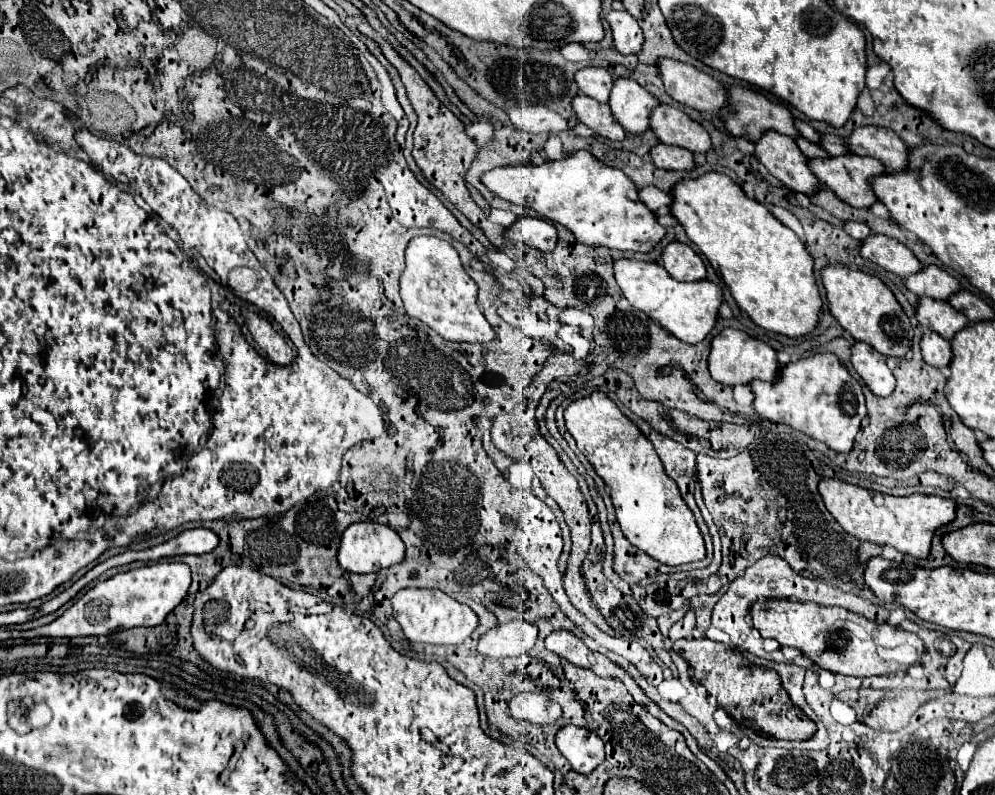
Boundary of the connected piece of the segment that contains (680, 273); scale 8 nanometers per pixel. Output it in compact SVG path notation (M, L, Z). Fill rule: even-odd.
M671 242L665 246L661 254L661 266L675 280L691 282L705 278L705 264L699 254L695 254L687 244L681 242Z

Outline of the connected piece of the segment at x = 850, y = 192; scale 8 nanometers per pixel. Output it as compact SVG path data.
M843 154L835 158L815 158L807 166L815 178L825 184L835 196L853 208L869 208L875 202L869 178L885 172L883 164L875 158Z

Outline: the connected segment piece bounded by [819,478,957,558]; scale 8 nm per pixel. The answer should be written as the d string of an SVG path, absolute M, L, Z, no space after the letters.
M823 478L819 482L819 494L831 516L839 522L839 526L847 534L873 544L893 546L901 554L909 554L915 558L929 556L933 532L955 518L955 506L957 506L951 498L921 496L921 494L897 498L861 486L853 486L835 478Z

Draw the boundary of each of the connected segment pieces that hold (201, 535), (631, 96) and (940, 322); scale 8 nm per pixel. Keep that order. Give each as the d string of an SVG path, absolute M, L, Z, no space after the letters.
M193 528L193 530L185 530L185 532L181 532L177 538L173 538L173 540L169 540L169 542L163 542L163 544L159 544L159 546L153 546L153 548L147 548L147 550L139 550L139 552L135 552L135 550L127 550L127 552L123 552L123 554L119 554L119 556L113 556L113 558L109 558L109 560L105 560L103 564L97 564L93 570L89 570L83 578L79 578L71 588L67 588L63 594L59 594L59 596L55 596L53 600L49 600L47 602L47 614L51 614L51 612L55 612L55 610L59 610L63 604L67 604L79 590L83 590L85 586L89 586L91 582L95 582L103 572L107 572L109 568L117 568L117 566L125 566L125 564L131 564L131 562L155 562L155 560L161 560L161 558L173 558L173 556L181 556L181 554L207 554L207 552L213 552L215 548L219 546L219 538L211 532L211 530L207 530L207 528Z
M615 78L609 96L609 108L615 120L631 134L641 134L649 128L649 114L659 104L643 86L631 78Z
M921 298L915 316L921 326L937 332L947 340L951 340L955 332L959 332L969 324L969 320L961 312L957 312L945 300L935 300L935 298Z

